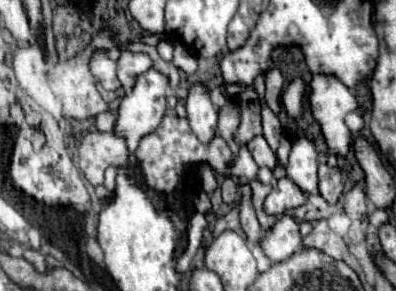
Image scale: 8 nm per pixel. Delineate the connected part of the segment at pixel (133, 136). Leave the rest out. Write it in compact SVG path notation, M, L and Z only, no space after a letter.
M149 68L145 74L141 74L137 78L133 92L121 100L119 116L117 116L117 124L115 124L115 134L123 136L127 140L129 150L135 150L141 136L153 132L159 126L159 122L165 114L165 108L167 108L167 86L169 86L167 78L161 72L157 72L155 68Z

